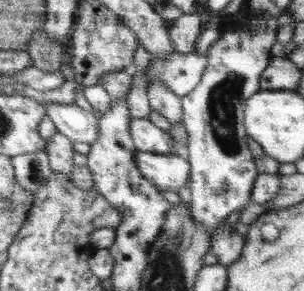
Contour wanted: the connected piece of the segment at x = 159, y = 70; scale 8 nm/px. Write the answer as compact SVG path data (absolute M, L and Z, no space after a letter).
M197 51L169 54L162 60L152 60L145 69L145 80L155 80L169 88L175 96L187 96L201 80L207 66L207 58Z

